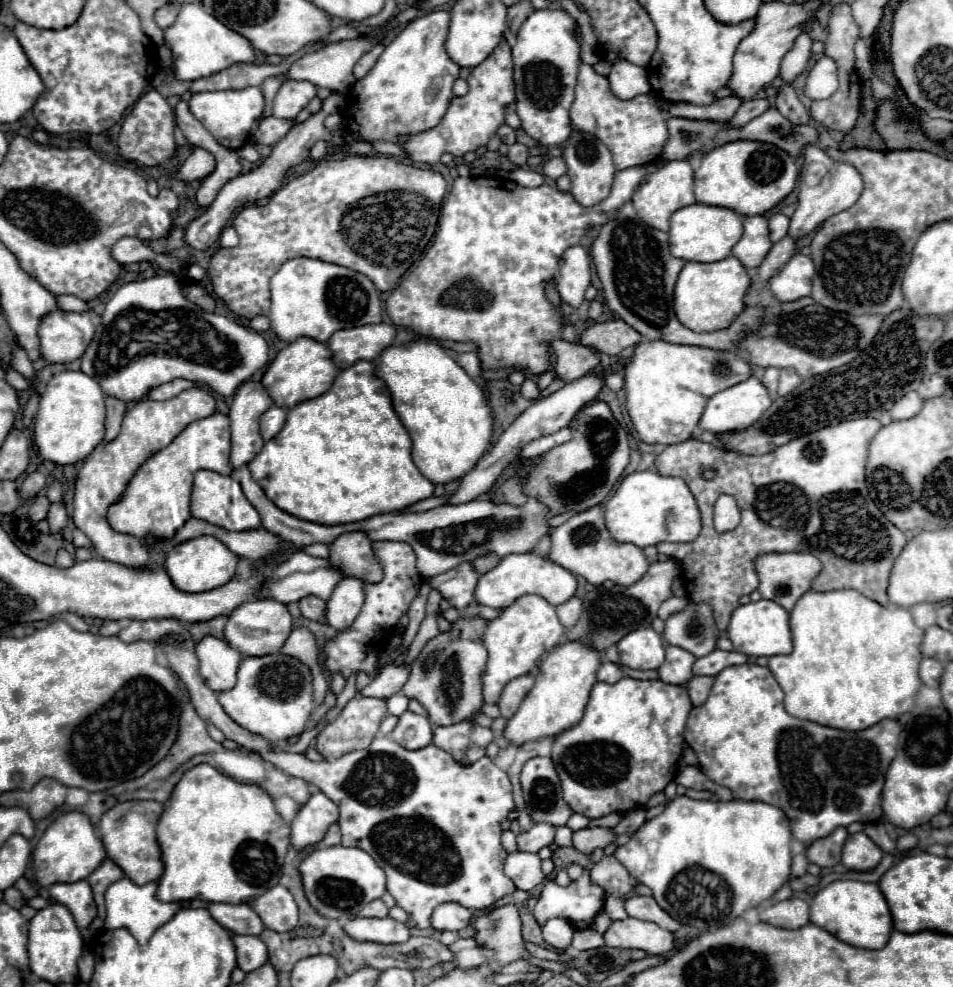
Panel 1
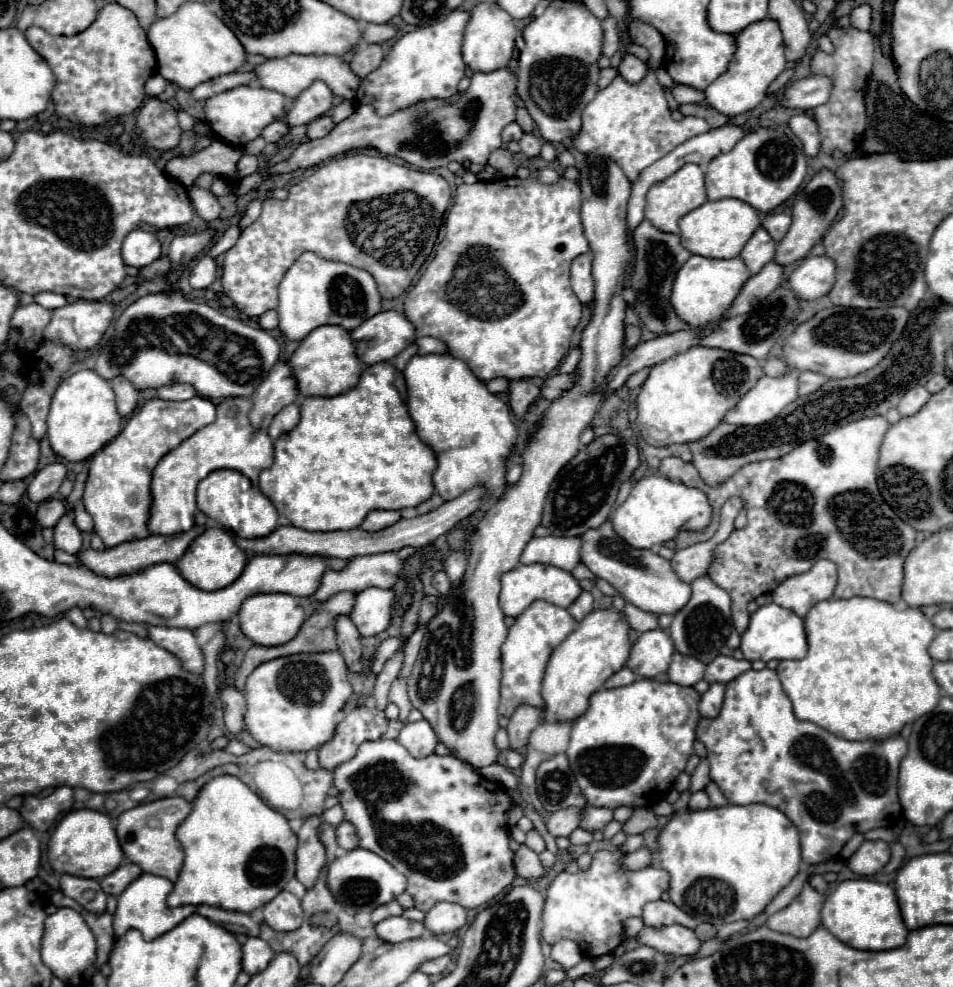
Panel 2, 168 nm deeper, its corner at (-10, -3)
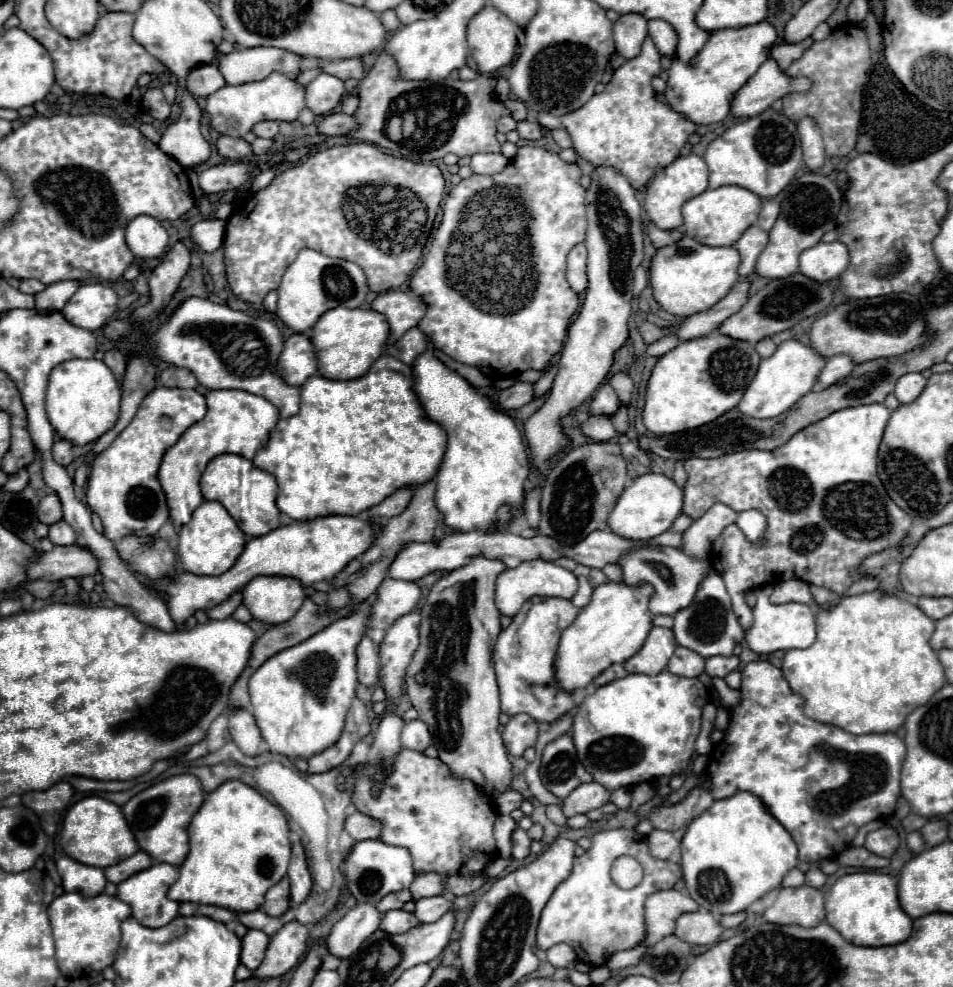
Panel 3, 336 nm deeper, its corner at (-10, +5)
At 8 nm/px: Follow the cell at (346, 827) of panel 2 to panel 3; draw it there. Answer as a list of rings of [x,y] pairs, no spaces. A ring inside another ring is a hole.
[[[355,812],[353,816],[347,818],[345,830],[353,836],[353,840],[379,838],[379,834],[381,834],[381,822],[375,820],[375,818],[371,818],[371,816],[367,816],[367,814]]]

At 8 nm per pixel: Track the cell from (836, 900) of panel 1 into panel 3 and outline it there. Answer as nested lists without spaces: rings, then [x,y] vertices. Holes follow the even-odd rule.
[[[855,872],[855,874],[841,876],[825,896],[825,910],[827,910],[827,922],[835,930],[839,930],[843,938],[847,938],[857,946],[891,946],[891,944],[905,942],[913,932],[913,920],[901,910],[897,900],[897,878],[889,874]]]

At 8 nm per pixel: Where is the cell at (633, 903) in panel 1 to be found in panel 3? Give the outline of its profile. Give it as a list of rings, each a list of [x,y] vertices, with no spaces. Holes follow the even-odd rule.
[[[661,890],[647,898],[645,902],[645,920],[647,920],[647,938],[645,946],[651,946],[675,932],[675,920],[685,912],[699,910],[699,904],[679,890]]]

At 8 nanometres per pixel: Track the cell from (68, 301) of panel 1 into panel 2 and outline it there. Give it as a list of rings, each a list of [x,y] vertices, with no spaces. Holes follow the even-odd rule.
[[[55,292],[37,294],[35,296],[35,302],[41,304],[43,308],[49,308],[49,310],[55,310],[55,308],[61,308],[61,306],[67,306],[69,304],[69,300],[63,294],[55,294]]]

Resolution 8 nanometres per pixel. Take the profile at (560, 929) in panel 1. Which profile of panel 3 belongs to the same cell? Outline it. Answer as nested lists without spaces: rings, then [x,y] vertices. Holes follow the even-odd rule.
[[[555,944],[547,950],[547,960],[555,966],[555,968],[565,968],[569,962],[575,962],[577,956],[571,950],[571,946],[567,944]]]

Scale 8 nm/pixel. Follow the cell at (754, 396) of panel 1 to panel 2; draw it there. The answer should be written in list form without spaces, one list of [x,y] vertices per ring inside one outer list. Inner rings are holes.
[[[797,370],[781,378],[761,376],[759,382],[725,414],[723,422],[737,426],[757,426],[773,420],[787,404],[797,398],[797,376]]]

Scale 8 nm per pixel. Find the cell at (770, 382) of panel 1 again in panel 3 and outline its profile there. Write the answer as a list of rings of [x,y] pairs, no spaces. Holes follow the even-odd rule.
[[[763,338],[763,340],[759,340],[759,342],[755,344],[755,350],[759,352],[761,358],[769,358],[769,356],[775,352],[775,344],[773,344],[771,338]]]

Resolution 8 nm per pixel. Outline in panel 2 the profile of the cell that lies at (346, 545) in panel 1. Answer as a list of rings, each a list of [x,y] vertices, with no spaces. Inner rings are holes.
[[[373,510],[367,514],[367,518],[363,520],[361,528],[365,532],[379,532],[383,528],[389,528],[393,526],[395,522],[401,520],[401,514],[395,512],[395,510]]]

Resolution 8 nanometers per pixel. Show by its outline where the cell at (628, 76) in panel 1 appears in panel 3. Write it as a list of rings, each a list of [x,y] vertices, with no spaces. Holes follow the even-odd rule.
[[[623,14],[613,24],[613,36],[617,52],[623,58],[635,58],[641,52],[641,44],[647,36],[647,18],[641,14]]]

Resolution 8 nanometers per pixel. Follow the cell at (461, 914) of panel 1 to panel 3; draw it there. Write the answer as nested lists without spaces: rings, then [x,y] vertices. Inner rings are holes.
[[[433,896],[433,898],[415,900],[413,914],[419,922],[437,922],[447,910],[451,910],[451,898],[449,896]]]

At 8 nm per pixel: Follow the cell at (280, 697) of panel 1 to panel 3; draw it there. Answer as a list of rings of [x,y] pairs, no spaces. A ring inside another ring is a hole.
[[[371,600],[353,608],[349,616],[269,658],[249,680],[249,696],[255,722],[269,746],[269,752],[295,758],[311,758],[333,746],[345,724],[347,710],[357,688],[357,644],[367,634]]]

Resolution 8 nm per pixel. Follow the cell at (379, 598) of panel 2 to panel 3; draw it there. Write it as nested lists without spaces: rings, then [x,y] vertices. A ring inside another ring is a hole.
[[[393,578],[383,580],[375,594],[369,628],[387,630],[397,618],[417,610],[419,598],[421,588],[415,582],[393,580]]]

